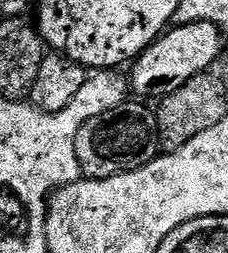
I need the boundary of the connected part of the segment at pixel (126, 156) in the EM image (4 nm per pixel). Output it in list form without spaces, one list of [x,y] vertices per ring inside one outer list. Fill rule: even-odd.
[[[129,99],[112,110],[104,111],[104,115],[96,115],[92,119],[88,119],[84,123],[84,127],[80,127],[80,131],[76,135],[76,159],[87,178],[99,181],[128,171],[136,171],[160,156],[162,136],[158,134],[158,114],[151,106],[149,109],[146,105],[149,104],[138,99]]]

